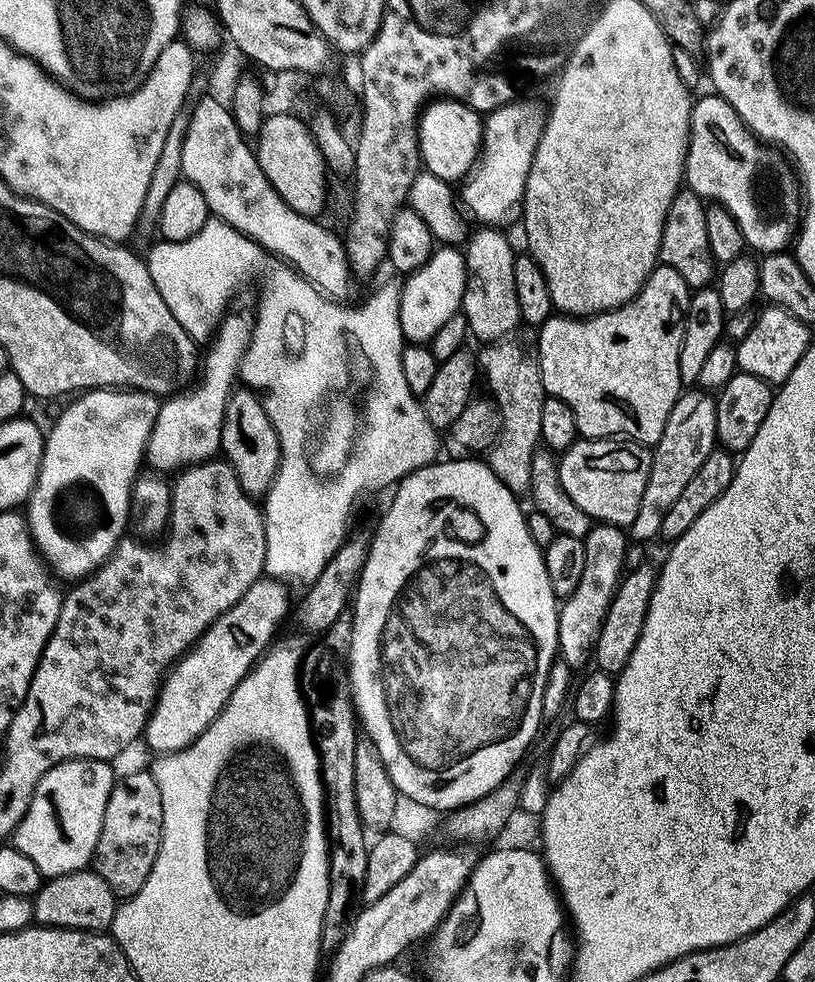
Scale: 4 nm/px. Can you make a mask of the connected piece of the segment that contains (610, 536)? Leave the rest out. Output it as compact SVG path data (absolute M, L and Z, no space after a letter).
M593 523L587 536L583 537L586 550L586 567L582 569L582 579L578 582L578 590L574 594L563 597L558 608L558 652L573 670L580 670L584 663L589 663L593 655L596 639L600 633L602 622L606 618L606 610L616 587L620 584L624 568L624 555L628 552L629 537L619 524Z

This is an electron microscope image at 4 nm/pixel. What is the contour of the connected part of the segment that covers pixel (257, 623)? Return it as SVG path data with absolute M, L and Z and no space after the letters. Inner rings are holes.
M275 578L256 580L254 586L250 586L250 590L246 590L246 594L242 594L242 598L238 598L238 602L234 602L234 606L226 610L226 614L218 617L175 665L168 669L148 714L148 724L142 733L143 743L148 743L156 754L181 752L190 747L215 722L217 714L232 697L232 691L244 681L245 676L273 643L271 640L276 636L276 627L283 622L284 615L288 612L287 587L289 585L285 581Z

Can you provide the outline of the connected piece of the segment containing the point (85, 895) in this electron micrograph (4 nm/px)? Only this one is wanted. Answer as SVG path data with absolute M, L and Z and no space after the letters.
M85 870L45 879L32 900L32 919L49 928L78 928L81 932L103 933L111 929L118 897L102 882L97 872Z

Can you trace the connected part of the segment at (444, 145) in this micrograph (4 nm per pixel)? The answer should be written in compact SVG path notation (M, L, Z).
M436 98L425 104L419 126L420 158L426 171L449 182L463 181L478 159L478 149L484 139L481 113L461 100Z

